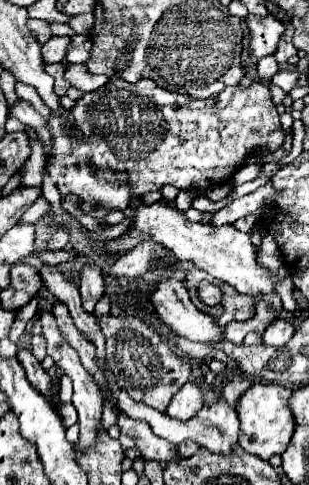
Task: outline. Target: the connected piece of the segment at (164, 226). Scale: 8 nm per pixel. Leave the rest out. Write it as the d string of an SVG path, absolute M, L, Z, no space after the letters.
M132 195L130 207L136 211L134 217L134 229L148 235L152 241L168 249L174 257L180 261L192 261L198 269L210 273L214 279L220 279L228 285L232 285L238 293L246 295L264 295L274 293L274 285L288 277L290 269L282 265L276 273L268 271L266 267L258 265L256 261L256 247L250 243L250 235L238 231L234 225L222 225L222 227L210 227L204 223L192 223L186 219L182 211L176 207L170 207L166 201L156 201L152 205L144 203L140 195Z

